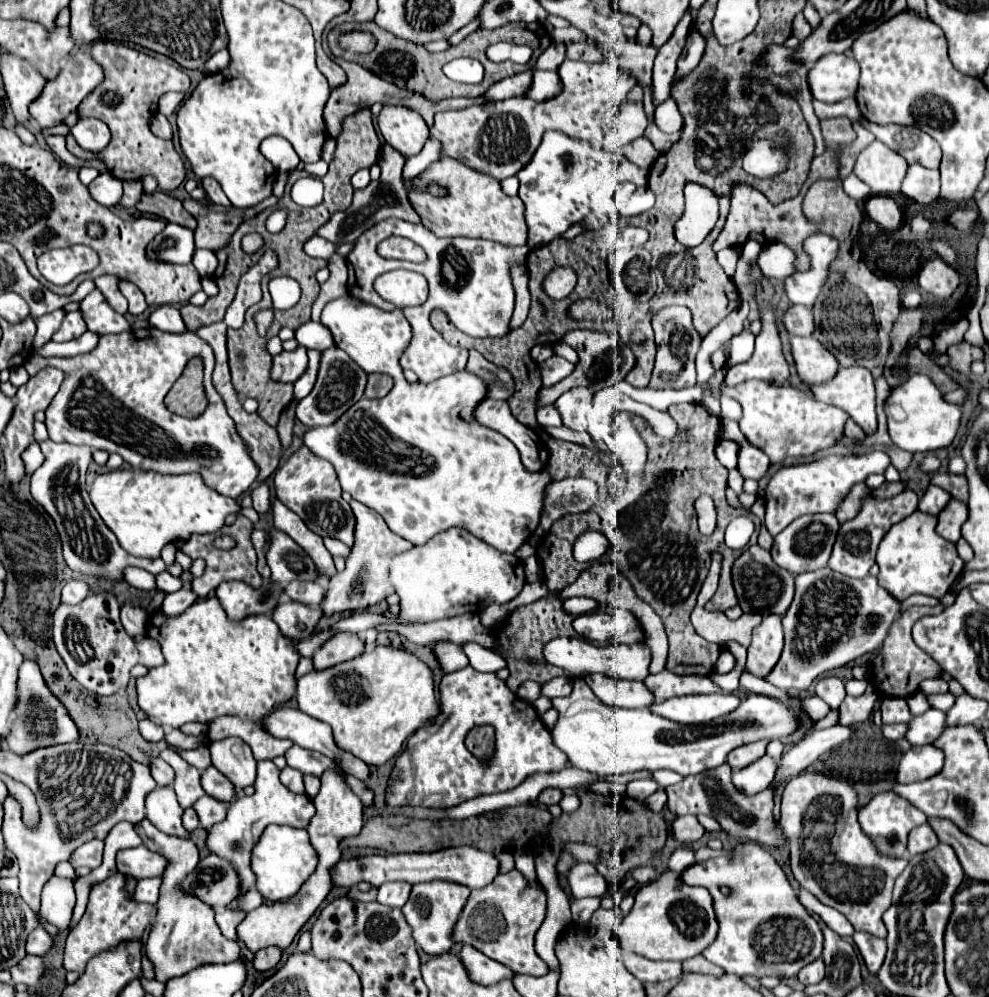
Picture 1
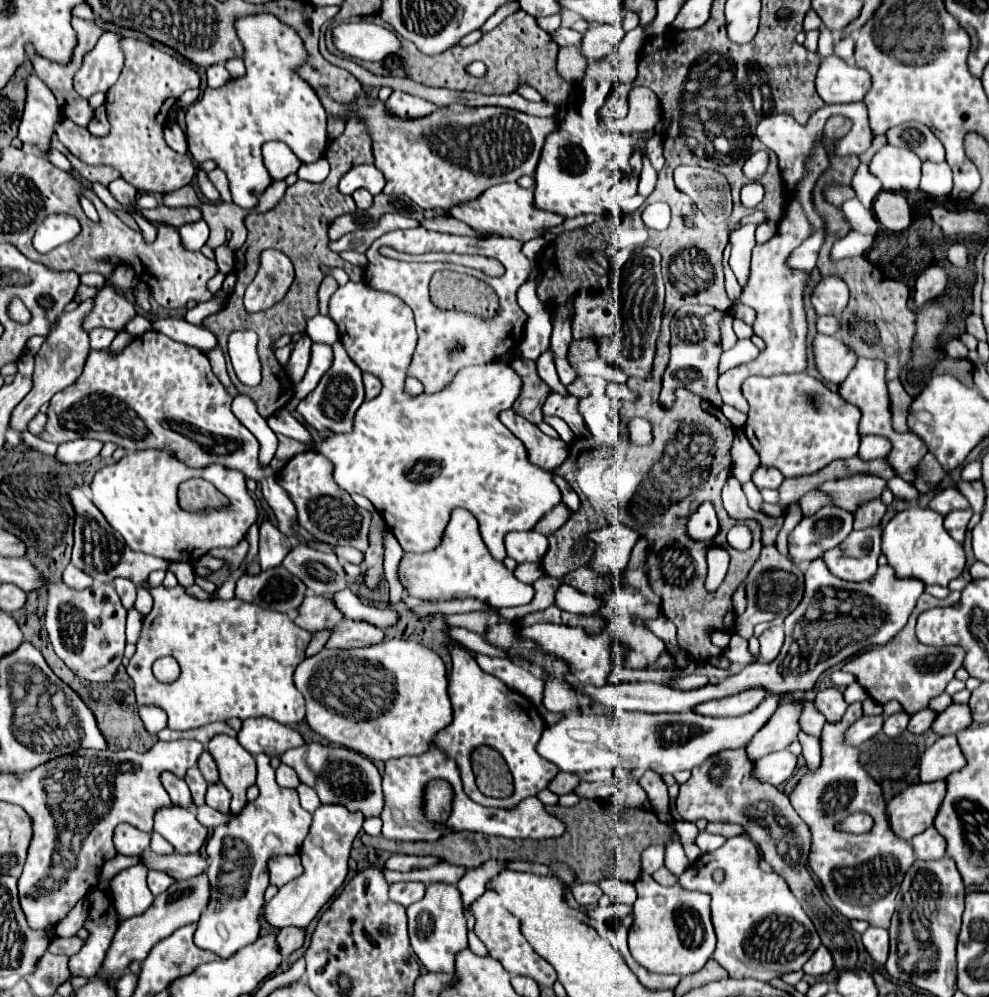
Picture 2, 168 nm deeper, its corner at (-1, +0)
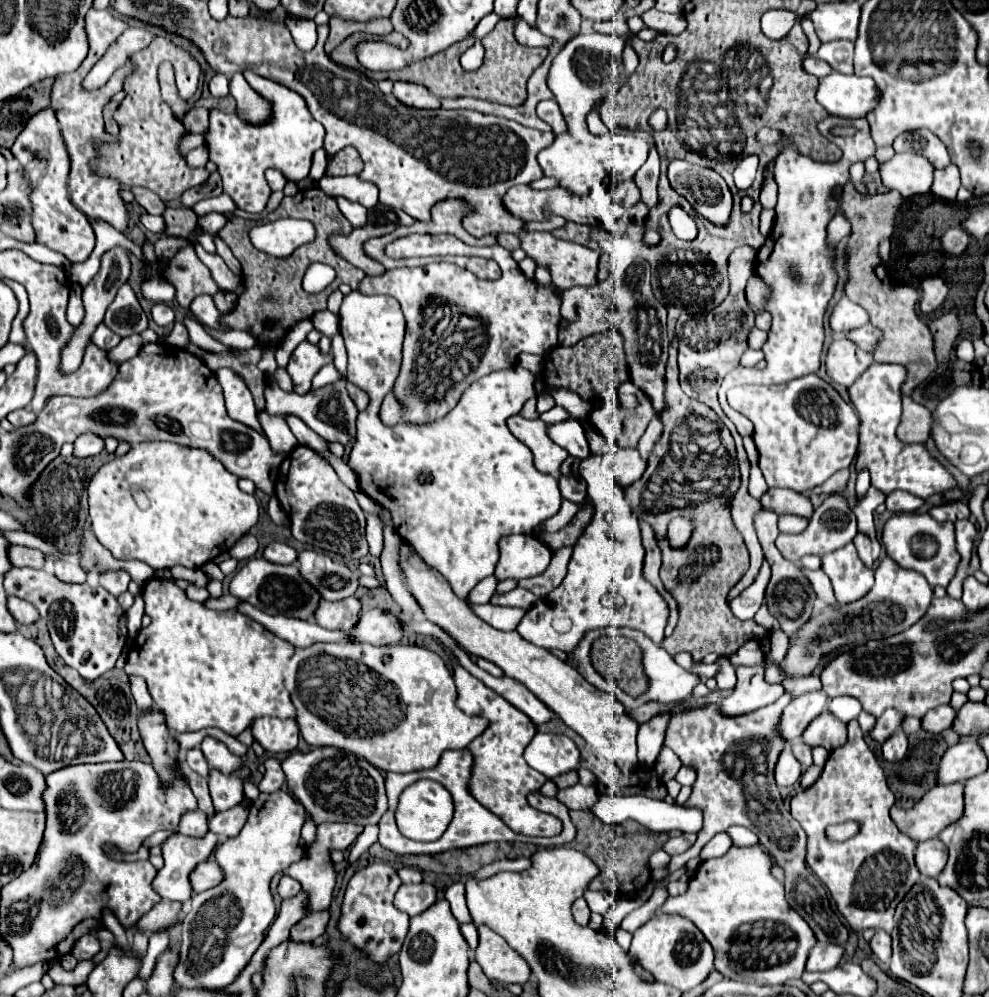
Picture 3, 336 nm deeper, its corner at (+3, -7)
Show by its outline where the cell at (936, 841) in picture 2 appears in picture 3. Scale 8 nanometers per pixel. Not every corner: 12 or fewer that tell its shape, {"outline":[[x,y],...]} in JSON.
{"outline":[[939,838],[917,844],[915,864],[923,876],[937,878],[947,862]]}

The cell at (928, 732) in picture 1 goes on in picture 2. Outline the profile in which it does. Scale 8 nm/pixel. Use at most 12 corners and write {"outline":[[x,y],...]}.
{"outline":[[953,703],[937,715],[941,737],[971,727],[969,705]]}

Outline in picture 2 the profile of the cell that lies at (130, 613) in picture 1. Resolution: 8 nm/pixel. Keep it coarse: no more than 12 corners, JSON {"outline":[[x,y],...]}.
{"outline":[[117,577],[115,591],[123,607],[135,605],[135,583]]}

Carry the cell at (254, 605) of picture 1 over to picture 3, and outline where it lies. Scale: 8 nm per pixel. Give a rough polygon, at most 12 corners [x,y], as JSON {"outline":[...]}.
{"outline":[[251,558],[229,592],[267,614],[311,618],[321,598],[297,564]]}

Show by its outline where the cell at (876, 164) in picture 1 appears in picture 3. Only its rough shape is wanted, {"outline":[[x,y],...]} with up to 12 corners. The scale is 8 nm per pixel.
{"outline":[[915,154],[879,166],[887,190],[903,198],[927,194],[933,166]]}

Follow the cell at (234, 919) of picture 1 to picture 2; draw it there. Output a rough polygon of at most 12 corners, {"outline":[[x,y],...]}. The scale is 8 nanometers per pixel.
{"outline":[[255,759],[253,803],[207,841],[199,949],[257,941],[267,863],[299,853],[313,819]]}

